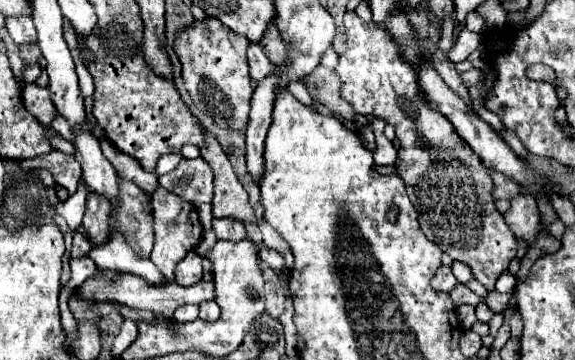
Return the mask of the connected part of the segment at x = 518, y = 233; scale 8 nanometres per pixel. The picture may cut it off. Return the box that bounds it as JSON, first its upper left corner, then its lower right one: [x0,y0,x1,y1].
[504,192,540,244]

